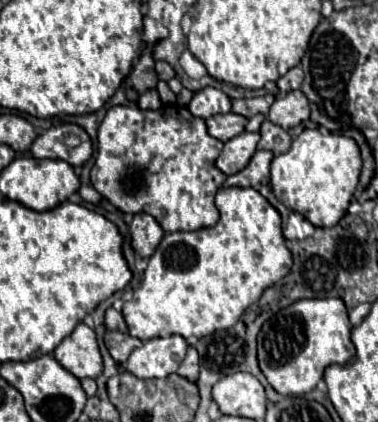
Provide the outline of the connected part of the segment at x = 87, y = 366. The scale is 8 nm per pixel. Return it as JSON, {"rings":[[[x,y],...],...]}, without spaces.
{"rings":[[[80,323],[56,349],[54,357],[78,379],[96,379],[102,373],[102,355],[98,349],[96,333],[86,323]]]}

